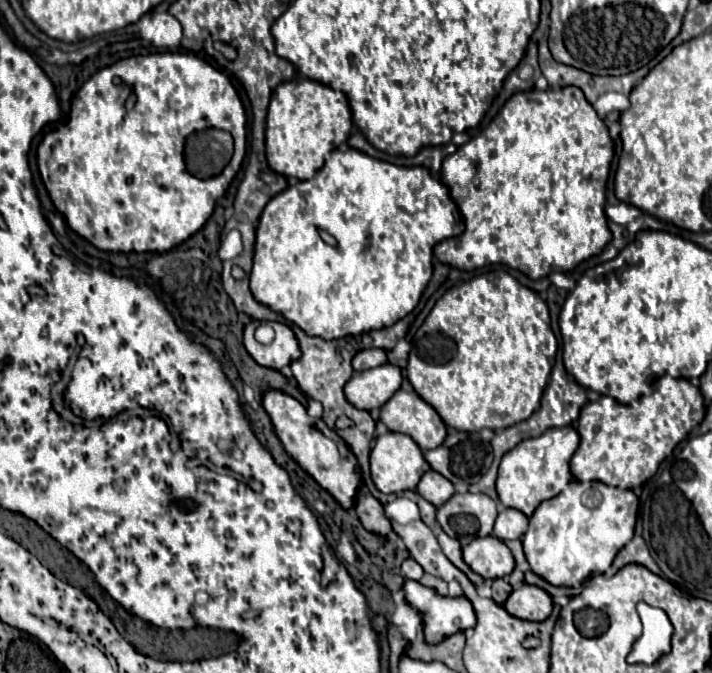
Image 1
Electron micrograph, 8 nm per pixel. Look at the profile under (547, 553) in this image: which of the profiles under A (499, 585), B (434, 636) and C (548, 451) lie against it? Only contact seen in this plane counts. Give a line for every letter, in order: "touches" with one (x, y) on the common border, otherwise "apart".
A: apart
B: apart
C: touches (551, 497)

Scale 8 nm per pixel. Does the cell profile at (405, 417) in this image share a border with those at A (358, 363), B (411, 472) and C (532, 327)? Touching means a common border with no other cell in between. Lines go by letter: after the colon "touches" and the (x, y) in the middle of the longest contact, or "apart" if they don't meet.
A: apart
B: touches (409, 436)
C: touches (431, 406)

